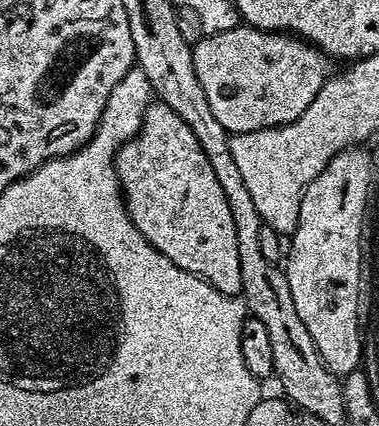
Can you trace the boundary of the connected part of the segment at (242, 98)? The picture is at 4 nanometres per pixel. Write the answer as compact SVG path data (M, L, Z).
M240 26L221 34L200 35L198 39L199 41L194 41L191 50L193 70L197 70L201 90L205 90L205 98L209 98L209 107L217 122L225 126L228 134L276 128L293 122L293 118L301 118L305 106L309 106L309 102L317 98L325 77L332 71L332 61L327 53L286 32L266 32L260 28Z

